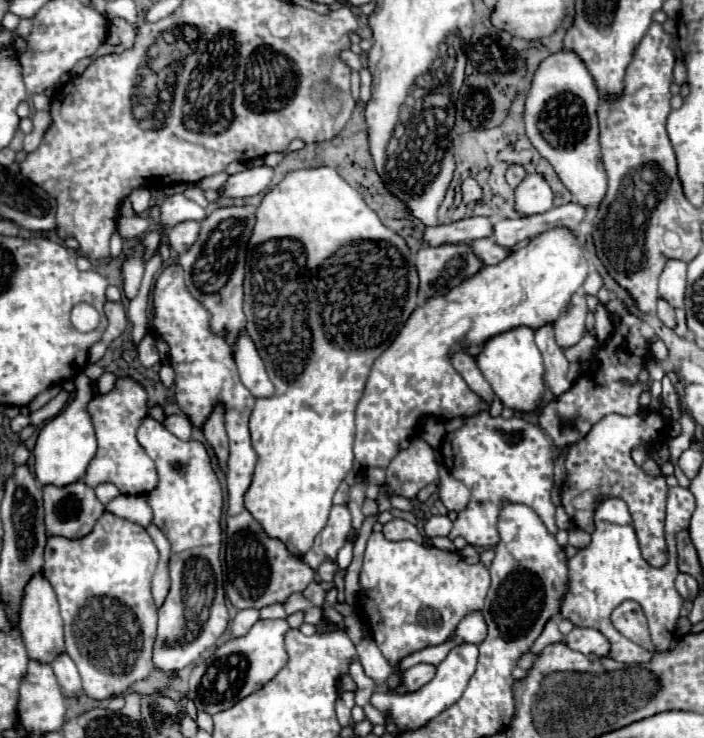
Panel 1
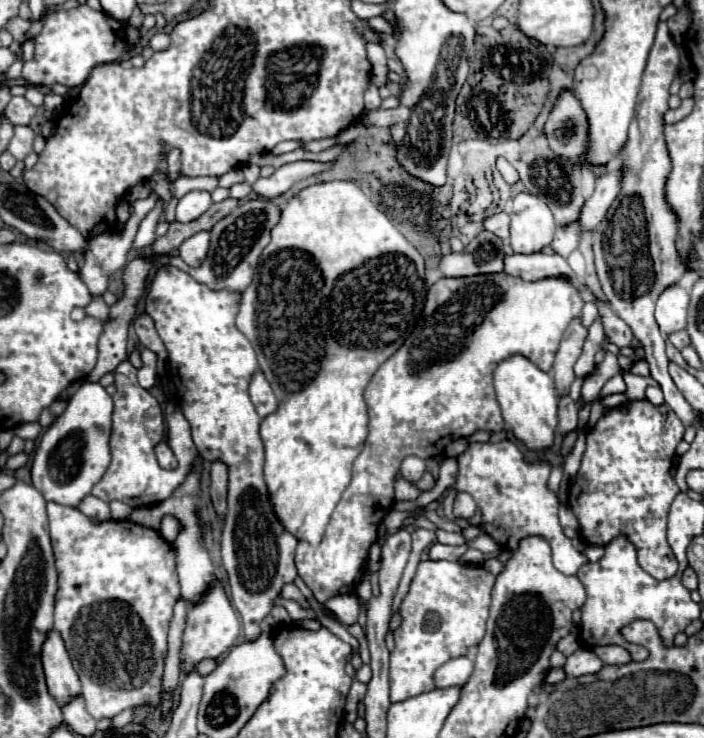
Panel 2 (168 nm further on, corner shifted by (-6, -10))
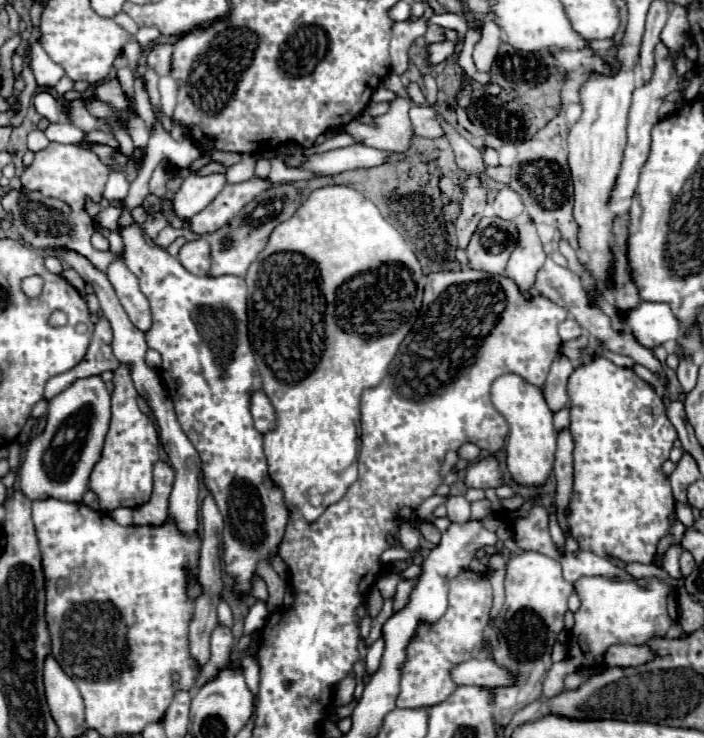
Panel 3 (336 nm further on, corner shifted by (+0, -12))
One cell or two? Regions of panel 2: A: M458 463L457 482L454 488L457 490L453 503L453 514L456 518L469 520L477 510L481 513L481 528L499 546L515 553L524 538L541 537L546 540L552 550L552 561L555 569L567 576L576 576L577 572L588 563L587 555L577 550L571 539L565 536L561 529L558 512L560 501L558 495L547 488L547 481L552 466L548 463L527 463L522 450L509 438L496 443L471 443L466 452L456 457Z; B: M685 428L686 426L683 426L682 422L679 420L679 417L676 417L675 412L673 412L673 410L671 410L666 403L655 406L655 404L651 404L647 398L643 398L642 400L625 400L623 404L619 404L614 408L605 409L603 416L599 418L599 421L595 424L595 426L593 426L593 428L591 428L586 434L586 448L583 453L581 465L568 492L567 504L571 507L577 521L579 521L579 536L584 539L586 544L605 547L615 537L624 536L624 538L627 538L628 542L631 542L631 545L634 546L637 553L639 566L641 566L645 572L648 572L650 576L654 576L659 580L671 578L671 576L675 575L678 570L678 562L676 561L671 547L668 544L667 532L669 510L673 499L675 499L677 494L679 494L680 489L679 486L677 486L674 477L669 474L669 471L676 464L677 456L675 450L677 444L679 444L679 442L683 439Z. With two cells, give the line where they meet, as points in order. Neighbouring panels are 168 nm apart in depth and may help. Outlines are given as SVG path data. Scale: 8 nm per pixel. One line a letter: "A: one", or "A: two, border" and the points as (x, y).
A: two, border (457, 491), (465, 491), (472, 498), (477, 509)
B: one

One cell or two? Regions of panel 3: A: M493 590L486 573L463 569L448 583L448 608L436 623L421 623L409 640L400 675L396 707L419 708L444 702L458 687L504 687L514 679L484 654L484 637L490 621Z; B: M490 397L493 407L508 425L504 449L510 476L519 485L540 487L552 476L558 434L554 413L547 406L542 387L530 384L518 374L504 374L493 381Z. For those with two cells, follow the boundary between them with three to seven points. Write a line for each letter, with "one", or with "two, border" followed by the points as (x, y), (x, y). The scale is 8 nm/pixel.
A: two, border (483, 655), (459, 662), (449, 671), (449, 675), (458, 686)
B: one

